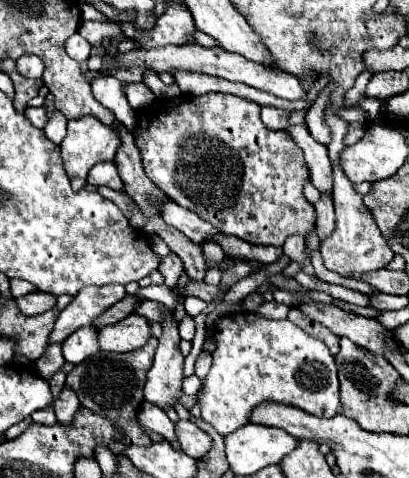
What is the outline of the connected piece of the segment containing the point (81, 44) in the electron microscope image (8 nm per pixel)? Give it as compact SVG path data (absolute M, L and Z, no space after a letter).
M74 34L66 40L66 52L78 62L86 62L90 58L90 50L92 50L92 46L80 34Z

